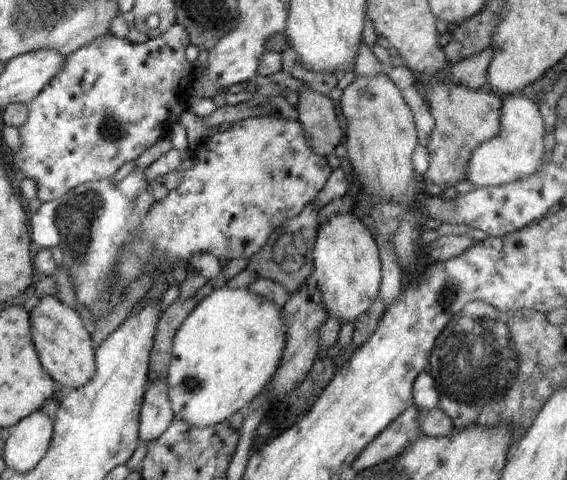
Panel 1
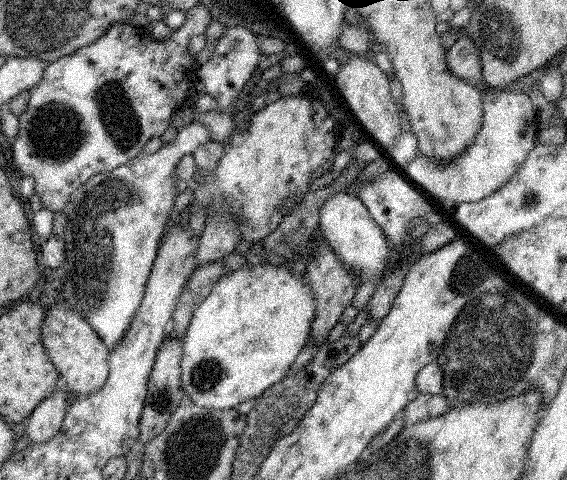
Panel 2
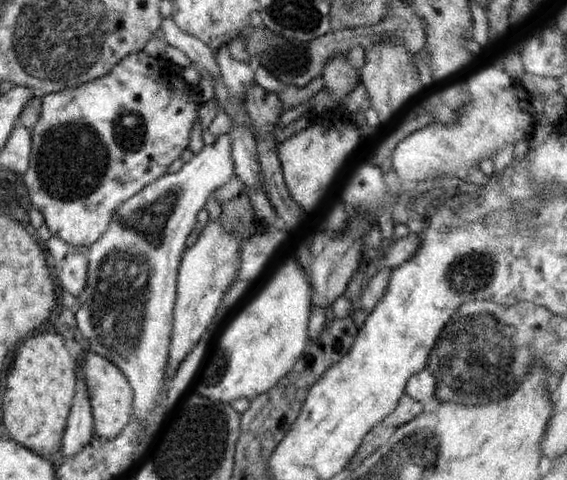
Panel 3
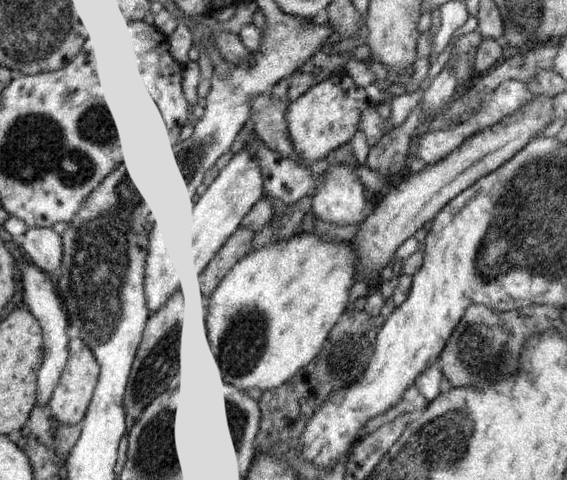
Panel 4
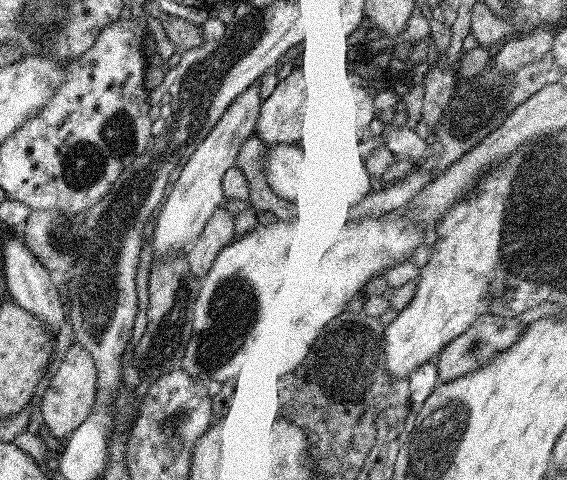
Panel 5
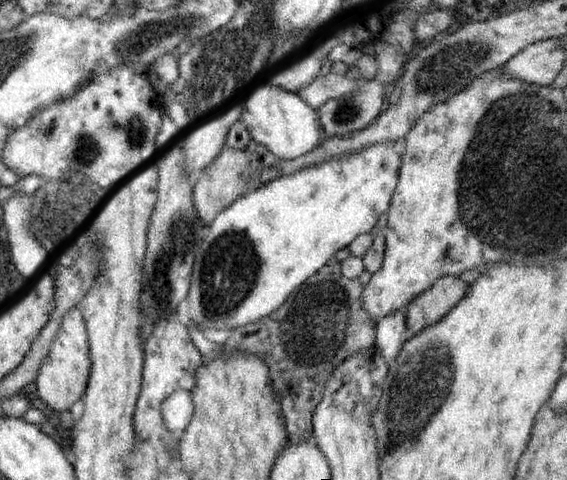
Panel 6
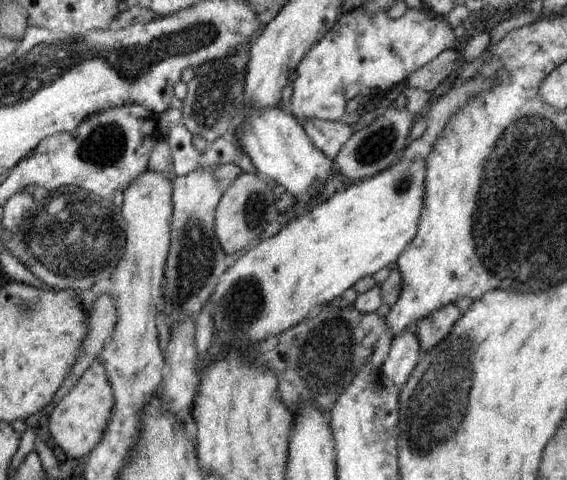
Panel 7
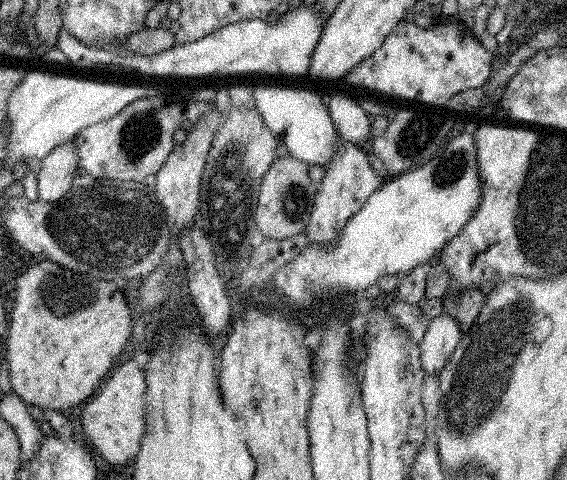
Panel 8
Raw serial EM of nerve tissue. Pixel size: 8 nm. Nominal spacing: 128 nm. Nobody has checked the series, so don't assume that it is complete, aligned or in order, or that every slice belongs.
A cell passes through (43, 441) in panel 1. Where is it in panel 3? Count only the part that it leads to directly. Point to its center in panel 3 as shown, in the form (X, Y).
(79, 429)

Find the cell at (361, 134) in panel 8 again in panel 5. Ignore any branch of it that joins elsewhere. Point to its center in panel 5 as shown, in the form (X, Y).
(402, 141)

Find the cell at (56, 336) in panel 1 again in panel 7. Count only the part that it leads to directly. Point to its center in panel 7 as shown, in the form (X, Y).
(78, 422)

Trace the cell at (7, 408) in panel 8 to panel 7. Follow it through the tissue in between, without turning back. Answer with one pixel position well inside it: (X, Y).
(5, 441)

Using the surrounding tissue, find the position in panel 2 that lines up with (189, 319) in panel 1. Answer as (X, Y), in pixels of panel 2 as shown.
(194, 314)

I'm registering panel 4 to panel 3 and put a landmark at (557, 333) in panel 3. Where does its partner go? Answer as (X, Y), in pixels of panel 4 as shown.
(562, 332)

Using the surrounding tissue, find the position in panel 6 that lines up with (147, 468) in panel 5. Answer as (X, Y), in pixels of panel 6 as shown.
(149, 432)

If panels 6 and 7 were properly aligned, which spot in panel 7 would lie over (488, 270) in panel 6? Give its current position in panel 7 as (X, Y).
(501, 305)

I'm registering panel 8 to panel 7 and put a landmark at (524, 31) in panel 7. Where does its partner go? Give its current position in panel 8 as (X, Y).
(562, 63)

